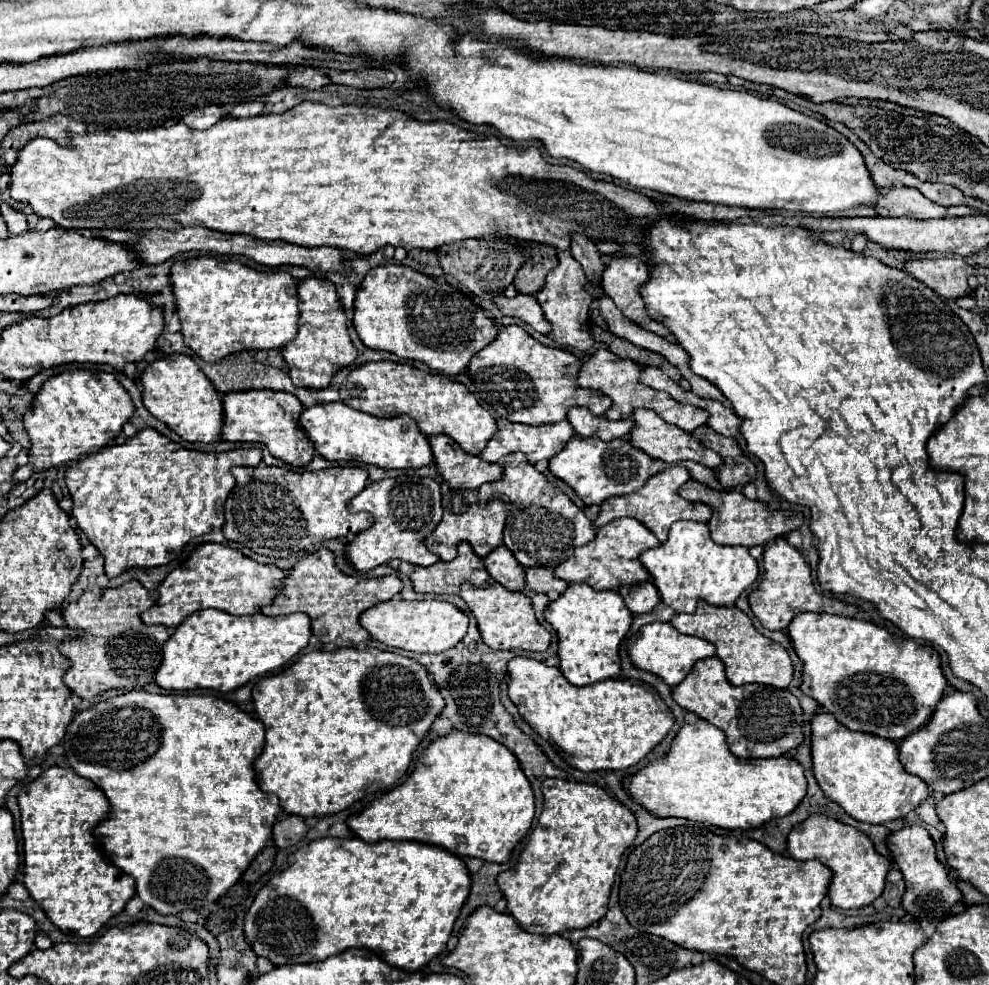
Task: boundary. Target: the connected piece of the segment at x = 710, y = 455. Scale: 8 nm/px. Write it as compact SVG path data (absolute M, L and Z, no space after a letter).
M638 408L638 410L634 410L630 420L634 422L634 428L630 432L630 444L638 450L644 450L654 460L664 460L668 464L682 462L682 460L692 460L692 462L698 462L698 464L710 466L710 468L716 468L716 466L722 464L722 458L714 450L710 450L706 446L700 446L688 432L680 430L678 426L666 424L654 410Z

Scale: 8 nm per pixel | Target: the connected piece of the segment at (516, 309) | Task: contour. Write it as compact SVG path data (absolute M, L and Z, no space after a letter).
M514 286L506 288L504 290L504 296L498 296L494 298L496 306L502 310L502 314L506 316L514 316L514 318L520 318L524 320L526 324L530 324L534 330L542 332L542 334L548 334L552 330L550 322L546 322L546 318L542 318L542 308L536 300L536 296L528 296L528 294L518 294L516 298L512 298L516 294Z

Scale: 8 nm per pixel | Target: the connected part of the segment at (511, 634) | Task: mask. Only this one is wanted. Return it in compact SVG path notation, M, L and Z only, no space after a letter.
M466 582L460 586L460 598L468 604L478 622L484 644L488 644L492 650L544 652L550 646L550 632L536 622L532 602L526 594L504 590L504 586L498 582L490 582L486 588L474 588Z

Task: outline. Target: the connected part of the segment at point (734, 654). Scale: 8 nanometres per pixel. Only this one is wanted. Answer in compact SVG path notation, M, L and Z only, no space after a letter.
M698 602L694 614L676 614L670 624L680 634L690 634L704 638L716 646L716 656L724 662L724 672L730 684L742 686L742 684L766 684L774 688L786 688L792 680L794 666L788 656L788 652L770 638L762 636L754 626L752 620L738 610L736 606L710 606L706 602Z

